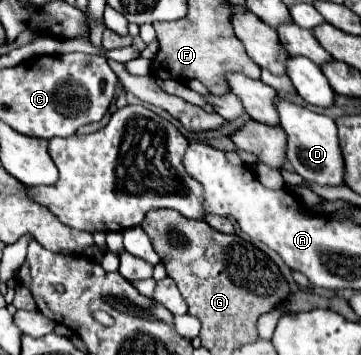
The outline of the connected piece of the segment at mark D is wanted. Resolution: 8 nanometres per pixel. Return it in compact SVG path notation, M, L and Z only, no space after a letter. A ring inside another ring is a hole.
M277 98L277 110L281 118L281 128L287 134L287 160L291 162L293 170L301 174L307 182L319 186L345 184L345 160L341 158L335 122L325 114L317 114L309 108L297 106L283 98Z

